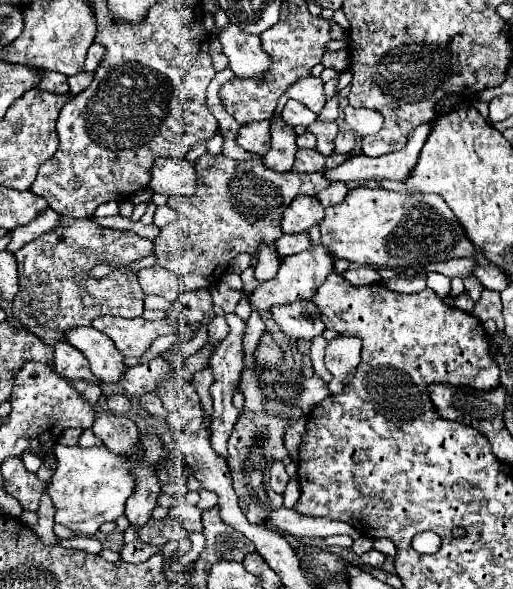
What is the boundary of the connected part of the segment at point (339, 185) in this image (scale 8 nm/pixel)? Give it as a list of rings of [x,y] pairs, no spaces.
[[[331,182],[329,188],[325,188],[323,192],[317,194],[317,198],[323,206],[335,206],[335,204],[343,202],[345,196],[347,196],[347,186],[343,182]]]

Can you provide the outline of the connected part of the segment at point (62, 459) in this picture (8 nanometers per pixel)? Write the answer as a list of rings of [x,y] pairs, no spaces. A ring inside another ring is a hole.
[[[55,444],[55,458],[59,462],[47,494],[55,504],[55,522],[71,528],[75,534],[93,536],[101,524],[117,520],[125,510],[125,500],[131,496],[135,482],[129,474],[131,462],[121,460],[105,446],[79,448]]]

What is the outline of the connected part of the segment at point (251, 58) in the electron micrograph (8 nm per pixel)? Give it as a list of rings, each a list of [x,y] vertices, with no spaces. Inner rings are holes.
[[[229,24],[221,30],[219,40],[223,44],[223,54],[229,58],[229,68],[237,78],[265,80],[271,68],[271,56],[263,50],[259,36],[241,32],[237,26]]]

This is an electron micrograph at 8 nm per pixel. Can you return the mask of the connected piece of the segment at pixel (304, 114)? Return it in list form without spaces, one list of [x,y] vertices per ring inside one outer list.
[[[289,100],[285,104],[281,116],[283,116],[285,124],[289,124],[289,126],[299,126],[299,124],[309,126],[309,124],[313,124],[317,120],[317,116],[305,104],[299,104],[297,100]]]

